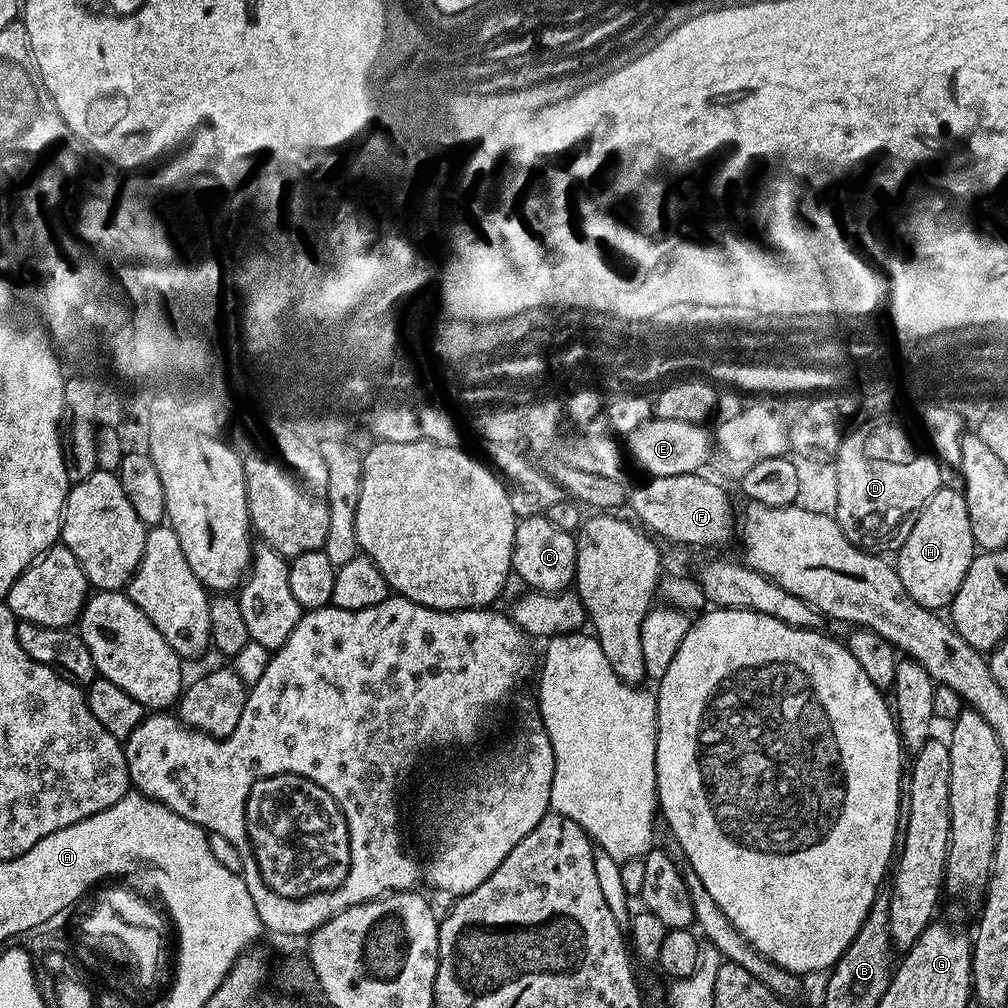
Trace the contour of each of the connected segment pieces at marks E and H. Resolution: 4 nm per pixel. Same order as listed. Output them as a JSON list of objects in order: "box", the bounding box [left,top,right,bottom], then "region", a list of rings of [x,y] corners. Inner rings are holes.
[{"box":[626,418,714,477],"region":[[[653,418],[638,426],[626,438],[626,452],[633,460],[636,459],[642,467],[648,471],[649,477],[654,476],[673,476],[674,474],[690,474],[691,472],[699,473],[700,468],[707,460],[711,461],[714,456],[714,436],[706,430],[703,423],[695,424],[690,421],[665,420],[663,418]]]},{"box":[894,486,978,610],"region":[[[941,486],[924,507],[916,513],[907,529],[906,542],[895,553],[894,567],[906,594],[918,602],[918,606],[944,610],[952,603],[970,562],[978,554],[974,534],[970,534],[970,514],[966,511],[966,498],[959,487]]]}]

